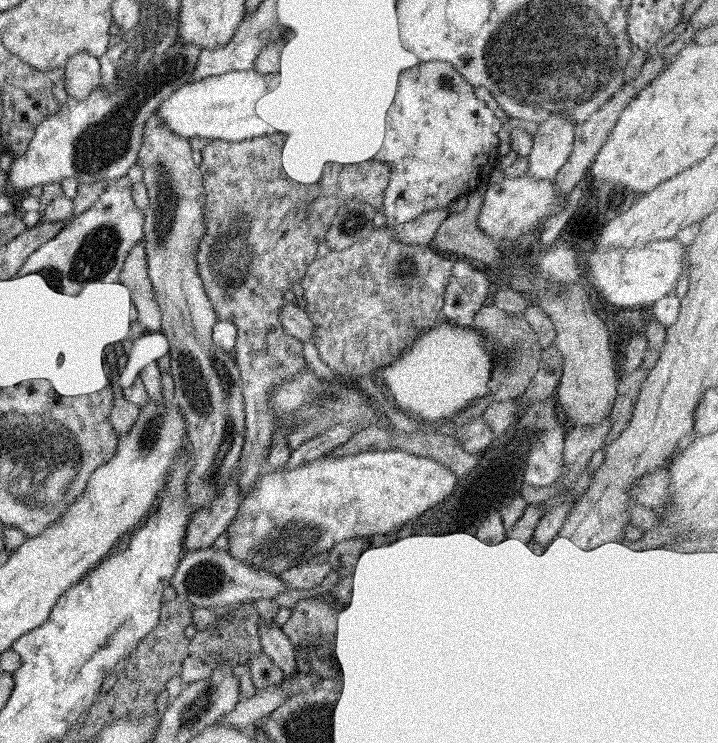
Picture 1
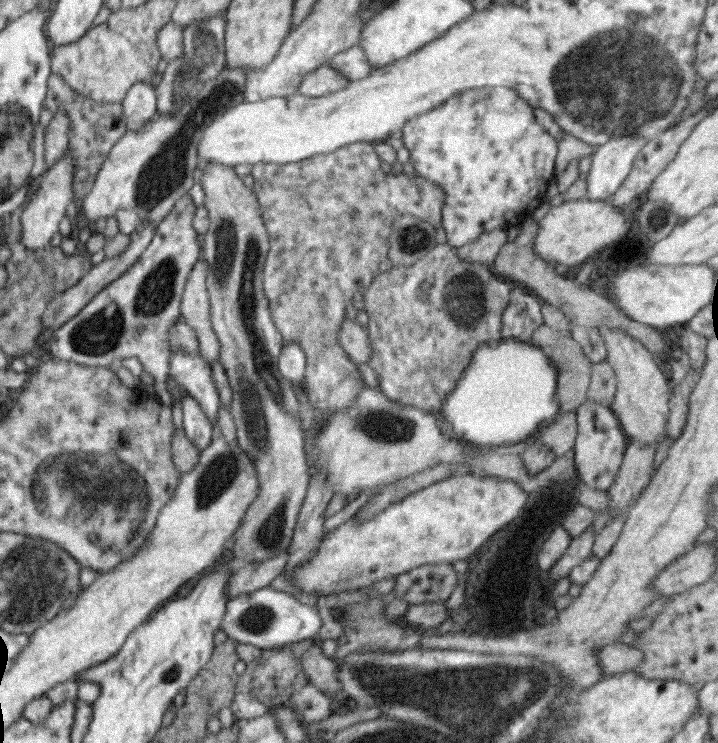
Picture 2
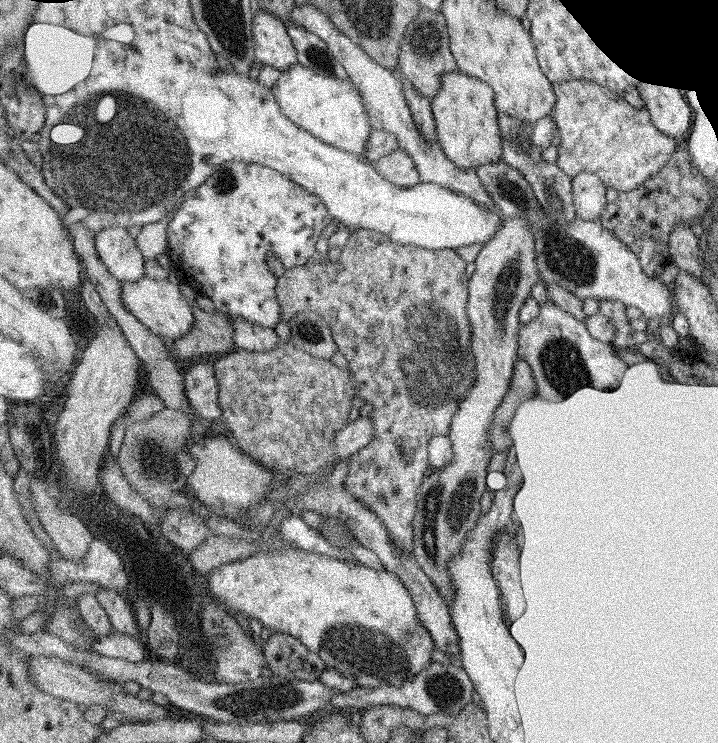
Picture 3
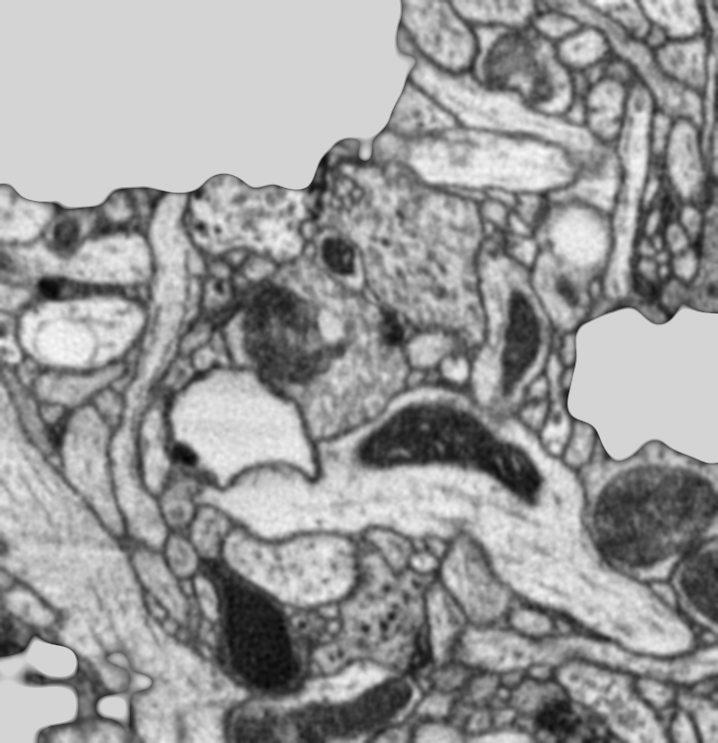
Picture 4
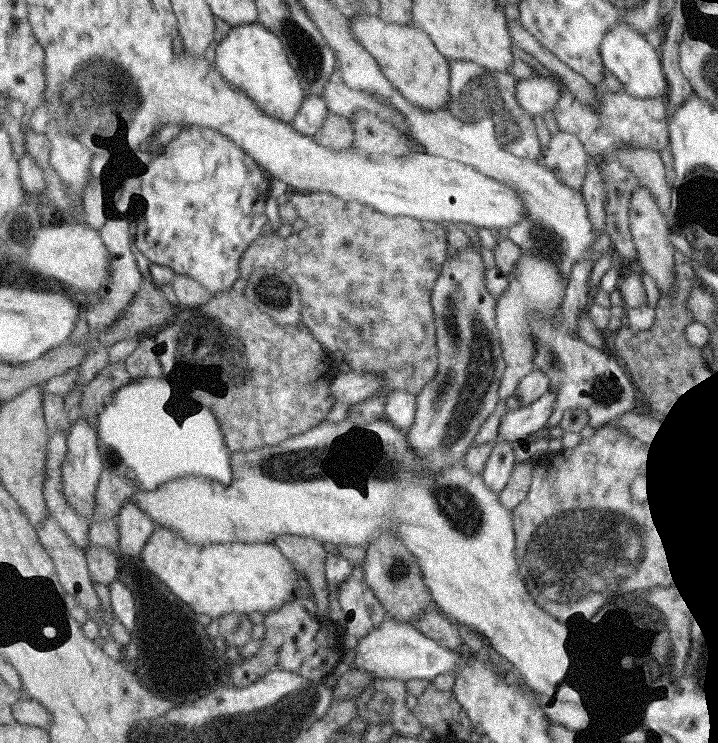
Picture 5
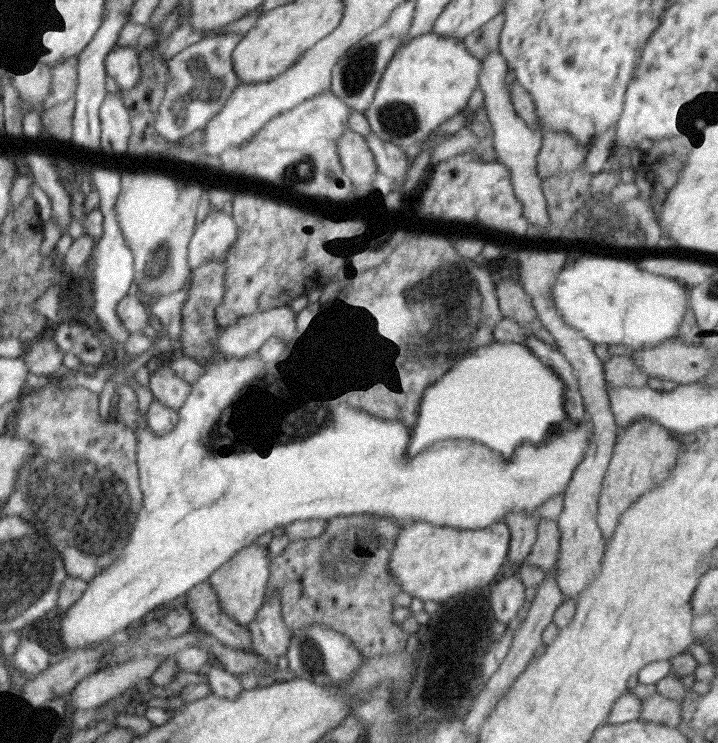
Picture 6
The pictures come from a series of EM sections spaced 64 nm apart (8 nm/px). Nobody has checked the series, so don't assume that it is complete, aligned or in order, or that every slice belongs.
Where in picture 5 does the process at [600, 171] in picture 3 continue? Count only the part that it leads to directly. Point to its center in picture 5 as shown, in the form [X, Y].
[622, 119]

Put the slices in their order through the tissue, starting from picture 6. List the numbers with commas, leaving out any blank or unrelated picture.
6, 4, 5, 2, 1, 3

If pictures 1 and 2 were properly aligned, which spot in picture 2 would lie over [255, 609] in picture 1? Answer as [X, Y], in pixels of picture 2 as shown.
[306, 643]

